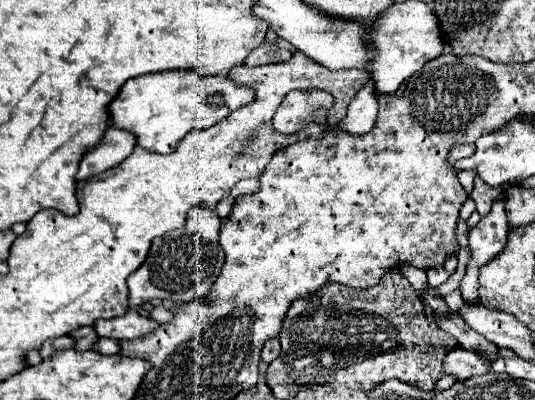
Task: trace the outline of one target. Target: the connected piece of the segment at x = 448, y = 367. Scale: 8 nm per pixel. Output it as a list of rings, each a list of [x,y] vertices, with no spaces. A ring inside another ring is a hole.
[[[455,348],[445,358],[445,372],[455,374],[459,380],[467,380],[475,374],[487,372],[487,362],[481,356],[475,356],[475,352],[467,352],[465,348]]]

